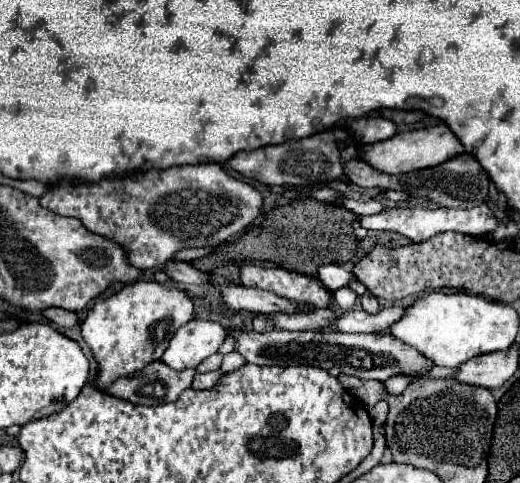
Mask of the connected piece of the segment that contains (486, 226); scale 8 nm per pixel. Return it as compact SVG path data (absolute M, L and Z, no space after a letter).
M484 203L474 207L474 209L436 209L436 211L398 207L398 209L386 209L378 215L360 217L358 221L364 229L396 231L396 233L408 237L410 241L426 241L426 239L430 239L430 237L434 237L436 233L442 233L442 231L456 231L456 233L466 233L466 235L486 235L498 225L492 211Z

